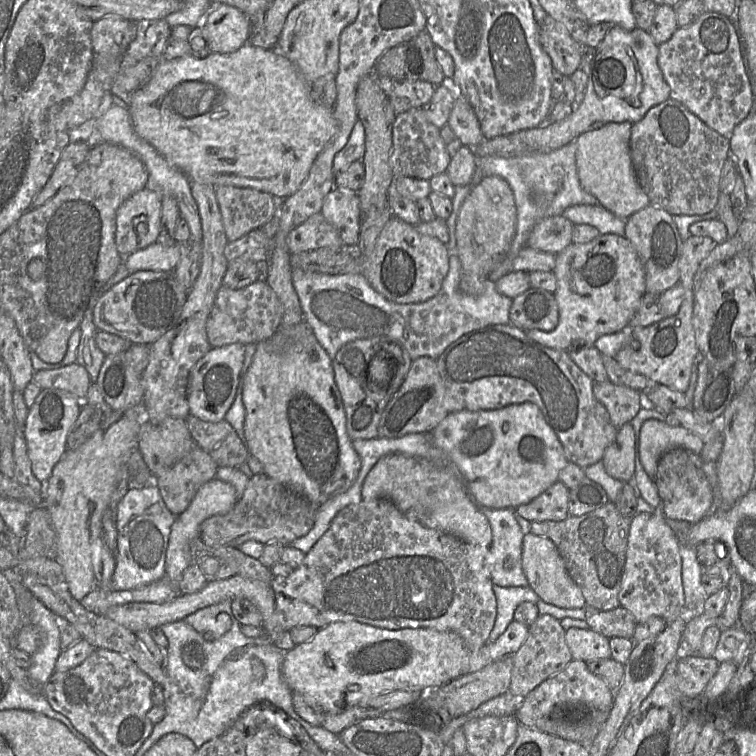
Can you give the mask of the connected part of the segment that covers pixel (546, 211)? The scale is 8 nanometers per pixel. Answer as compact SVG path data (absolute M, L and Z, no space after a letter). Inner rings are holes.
M575 140L569 144L553 150L549 153L530 153L520 157L505 158L504 156L488 155L478 158L478 171L473 175L471 182L472 187L476 186L484 177L499 176L507 181L509 184L515 200L517 218L516 218L516 232L510 248L503 254L496 262L493 270L489 274L489 280L496 282L501 277L512 271L514 259L519 252L527 246L527 241L533 227L542 219L552 216L561 216L563 212L572 206L576 205L599 205L597 199L591 194L583 190L580 185L577 166L576 166L576 150L577 145ZM554 193L555 197L550 202L536 202L535 194Z

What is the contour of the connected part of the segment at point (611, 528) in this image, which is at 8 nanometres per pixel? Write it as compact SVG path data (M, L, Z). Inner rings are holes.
M608 501L602 507L582 516L569 516L563 521L532 522L530 532L548 538L555 544L568 574L581 589L586 606L609 611L620 606L618 594L625 572L629 529L630 519L623 517L615 504Z

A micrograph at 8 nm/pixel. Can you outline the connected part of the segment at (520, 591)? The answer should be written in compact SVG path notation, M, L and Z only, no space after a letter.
M493 585L496 598L496 619L487 643L496 641L514 620L514 612L523 602L537 604L539 596L530 587L500 587Z

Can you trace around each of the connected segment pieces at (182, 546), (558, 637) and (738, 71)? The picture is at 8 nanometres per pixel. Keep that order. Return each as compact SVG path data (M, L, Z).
M214 478L204 483L198 489L188 508L177 516L171 527L165 556L165 575L177 588L177 591L184 570L193 562L190 543L198 537L200 525L211 516L227 514L235 503L236 493L233 486L227 482Z
M540 615L529 627L528 635L519 650L512 655L513 669L509 694L523 700L533 689L552 675L562 671L572 660L560 621L550 615Z
M705 12L688 27L678 27L671 38L659 45L658 65L670 87L670 99L681 103L709 128L729 138L734 128L749 114L753 105L750 75L737 29L722 14Z

